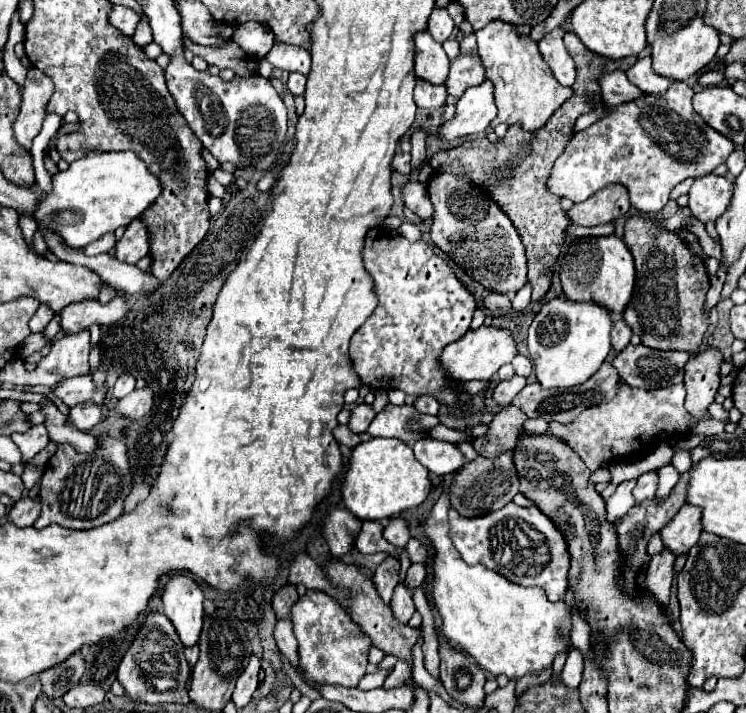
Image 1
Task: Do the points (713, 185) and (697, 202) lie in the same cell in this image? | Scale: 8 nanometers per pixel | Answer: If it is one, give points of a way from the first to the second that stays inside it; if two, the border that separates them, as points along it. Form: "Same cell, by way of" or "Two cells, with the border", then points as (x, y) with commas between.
Same cell, by way of (706, 192)

